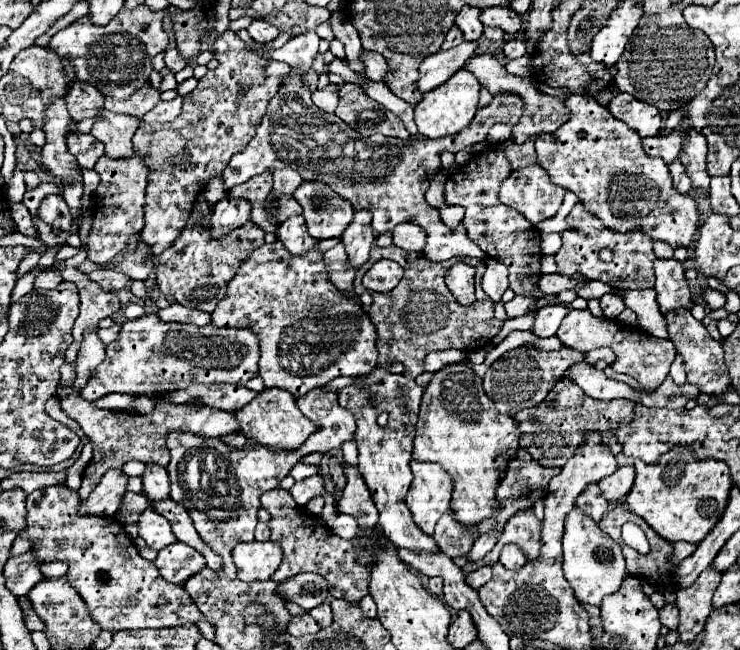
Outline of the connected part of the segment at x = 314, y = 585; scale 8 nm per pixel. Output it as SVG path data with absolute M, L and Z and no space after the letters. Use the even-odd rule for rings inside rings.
M299 573L293 579L287 579L277 585L277 593L285 601L293 601L303 609L313 609L325 603L329 589L321 575L317 573Z

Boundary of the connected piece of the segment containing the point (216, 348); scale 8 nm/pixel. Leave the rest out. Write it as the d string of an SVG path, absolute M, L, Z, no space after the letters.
M143 315L123 323L119 337L107 345L107 357L93 379L81 389L83 399L95 401L107 393L147 395L151 399L195 383L245 385L257 375L259 341L245 329L195 327L185 323L163 323L157 315Z

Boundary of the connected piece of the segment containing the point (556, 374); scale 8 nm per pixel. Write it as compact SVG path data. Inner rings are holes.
M517 347L507 351L501 359L497 359L483 377L483 387L489 399L495 403L497 411L515 415L521 409L539 405L551 387L563 379L569 365L583 361L583 353L575 349L561 349L561 351L541 351L535 347Z

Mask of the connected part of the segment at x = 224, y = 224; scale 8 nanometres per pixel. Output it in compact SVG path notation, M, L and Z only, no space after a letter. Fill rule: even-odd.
M227 195L215 205L213 211L215 211L213 219L211 219L213 235L221 237L221 235L225 235L249 221L251 203L247 199L237 199L237 197Z

